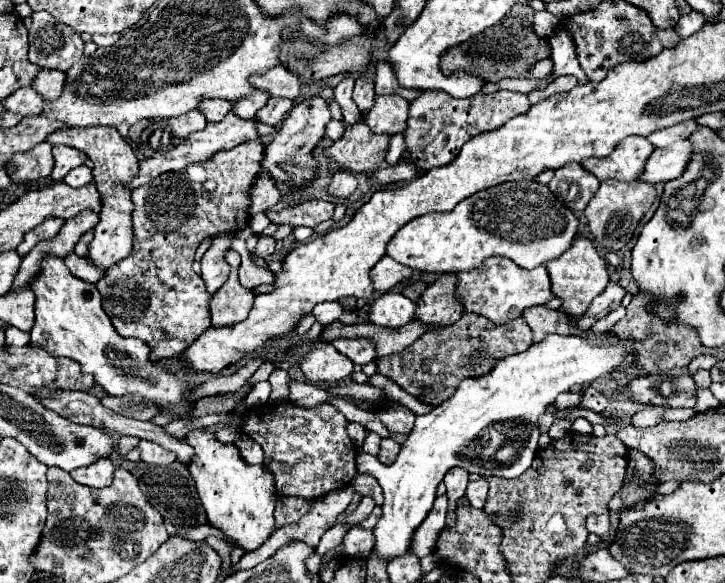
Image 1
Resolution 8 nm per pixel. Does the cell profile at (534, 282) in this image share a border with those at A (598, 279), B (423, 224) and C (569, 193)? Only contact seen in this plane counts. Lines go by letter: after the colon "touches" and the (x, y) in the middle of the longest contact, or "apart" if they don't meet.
A: touches (550, 280)
B: touches (507, 259)
C: apart

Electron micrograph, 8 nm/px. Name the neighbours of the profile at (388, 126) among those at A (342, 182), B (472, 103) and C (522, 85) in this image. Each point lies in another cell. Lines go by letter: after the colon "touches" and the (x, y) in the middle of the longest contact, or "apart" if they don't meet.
A: apart
B: touches (407, 118)
C: apart

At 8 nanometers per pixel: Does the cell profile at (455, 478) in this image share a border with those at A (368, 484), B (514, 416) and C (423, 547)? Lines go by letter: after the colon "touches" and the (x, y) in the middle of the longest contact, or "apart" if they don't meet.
A: apart
B: touches (454, 467)
C: touches (446, 510)

